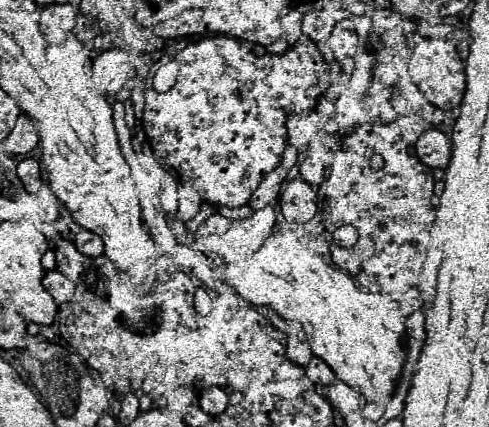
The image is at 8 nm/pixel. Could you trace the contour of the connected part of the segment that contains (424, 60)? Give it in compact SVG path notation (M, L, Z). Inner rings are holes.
M421 39L417 47L413 49L411 61L409 61L409 77L419 89L419 93L435 107L443 111L451 111L457 107L463 99L465 89L465 73L463 73L463 61L453 45L439 39Z

